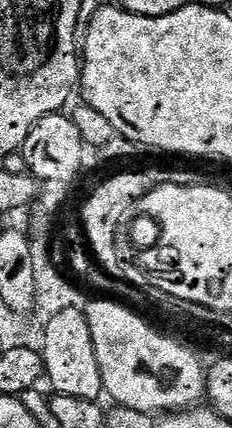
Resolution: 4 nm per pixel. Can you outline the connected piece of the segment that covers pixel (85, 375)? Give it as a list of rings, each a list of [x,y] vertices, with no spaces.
[[[81,306],[60,309],[52,321],[48,321],[44,333],[42,359],[46,362],[45,382],[50,382],[50,391],[56,395],[80,397],[95,401],[103,398],[100,365],[96,361],[96,349],[92,341],[92,329],[88,329],[88,317]]]

